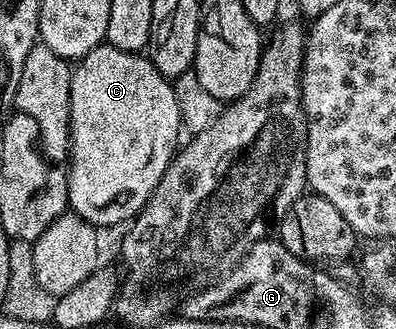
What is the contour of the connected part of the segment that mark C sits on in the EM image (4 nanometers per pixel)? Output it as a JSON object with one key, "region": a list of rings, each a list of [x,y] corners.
{"region":[[[103,45],[92,49],[87,55],[73,64],[70,72],[70,158],[68,160],[68,204],[69,210],[94,224],[95,228],[114,227],[117,223],[125,224],[133,220],[142,207],[150,199],[151,193],[156,189],[160,177],[166,171],[166,166],[176,154],[174,146],[178,143],[178,131],[183,130],[180,109],[176,105],[176,93],[171,80],[167,79],[154,68],[153,63],[145,54],[116,49],[109,45]]]}

